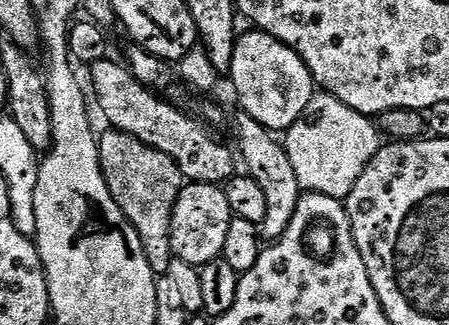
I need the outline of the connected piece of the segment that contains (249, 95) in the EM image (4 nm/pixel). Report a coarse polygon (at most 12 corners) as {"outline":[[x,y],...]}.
{"outline":[[270,34],[237,38],[239,108],[270,132],[305,113],[286,77],[309,73]]}

